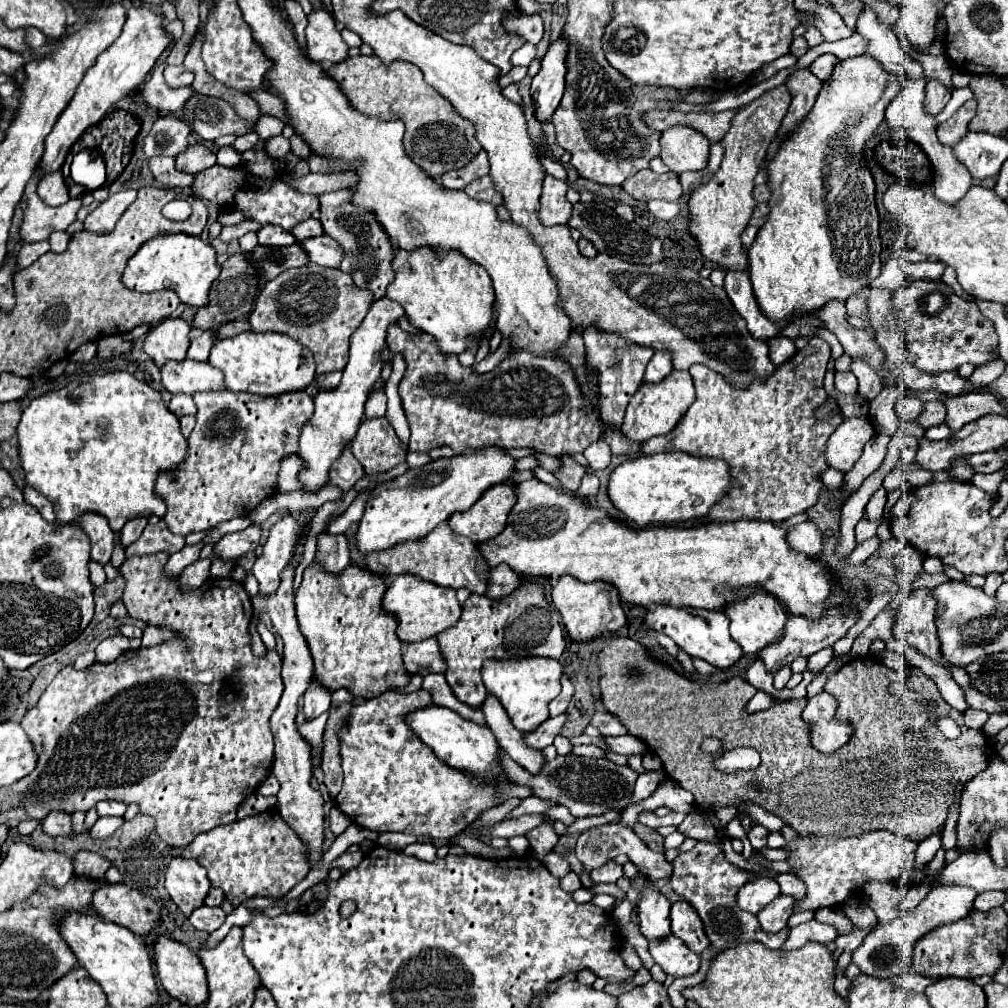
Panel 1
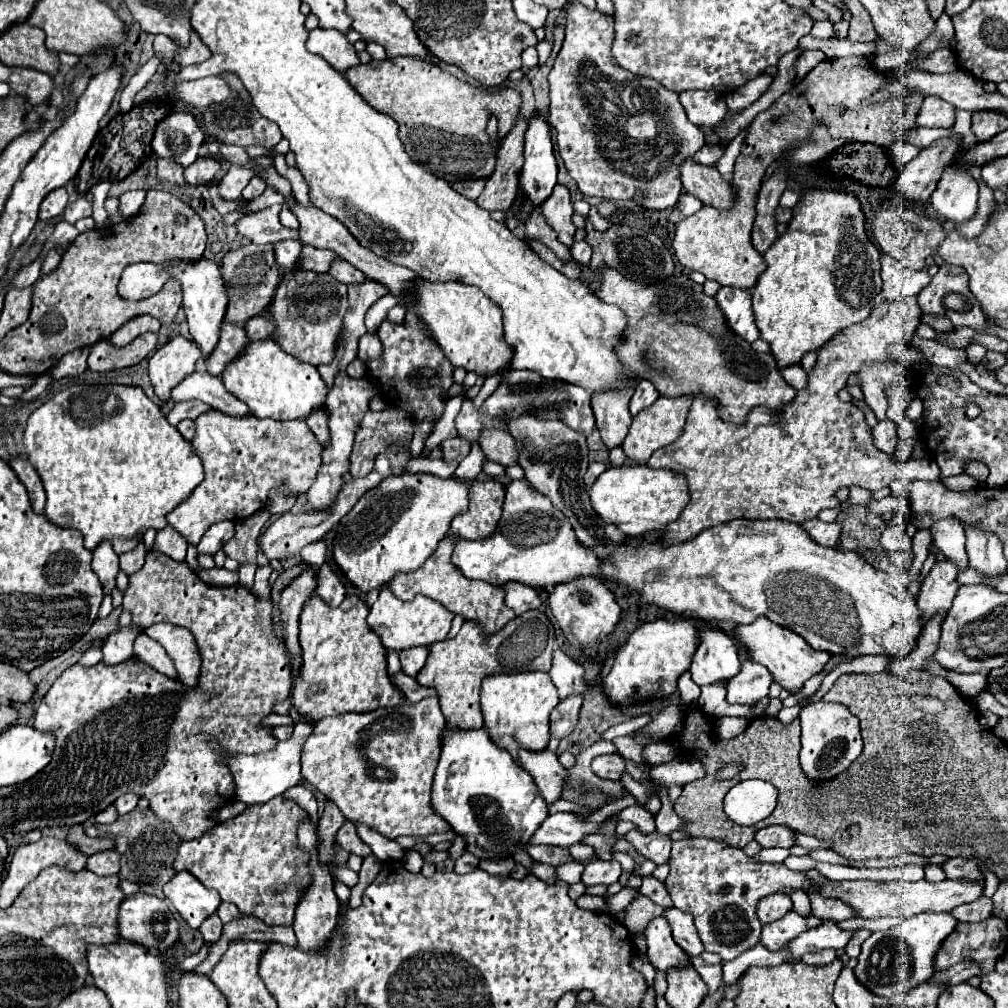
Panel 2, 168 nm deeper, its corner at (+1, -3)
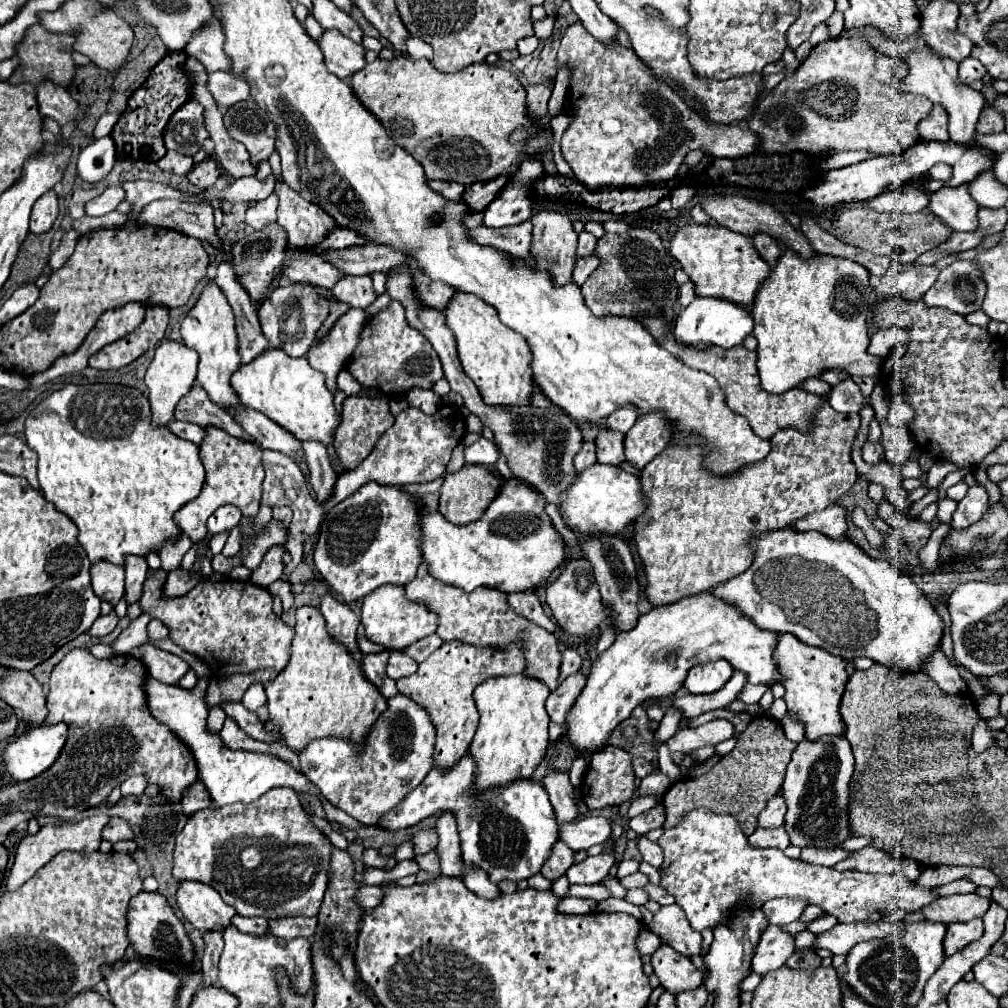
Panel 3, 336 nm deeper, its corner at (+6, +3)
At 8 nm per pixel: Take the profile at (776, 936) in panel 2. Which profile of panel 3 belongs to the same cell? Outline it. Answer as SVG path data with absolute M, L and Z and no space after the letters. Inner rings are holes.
M768 926L762 934L762 940L752 958L752 972L764 976L770 970L784 966L788 956L794 954L794 936L784 932L780 926Z

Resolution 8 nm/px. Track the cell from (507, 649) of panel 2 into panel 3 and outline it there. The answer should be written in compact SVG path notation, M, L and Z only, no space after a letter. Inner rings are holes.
M444 642L418 666L418 670L412 676L396 680L398 694L408 696L418 706L422 706L436 728L432 768L442 768L444 772L448 772L448 768L458 764L464 752L468 752L478 724L478 710L472 698L474 688L492 676L512 676L522 672L524 652L520 652L520 646L496 652L488 648L472 648L470 644L460 642Z

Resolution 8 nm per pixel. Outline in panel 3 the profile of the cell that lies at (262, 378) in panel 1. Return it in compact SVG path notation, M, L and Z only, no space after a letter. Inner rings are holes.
M278 348L268 350L264 356L260 356L260 360L240 366L240 370L232 376L232 388L246 408L266 414L278 426L294 434L300 442L316 440L328 446L342 422L340 412L332 404L332 392L324 384L324 374L312 370L304 356L290 358Z

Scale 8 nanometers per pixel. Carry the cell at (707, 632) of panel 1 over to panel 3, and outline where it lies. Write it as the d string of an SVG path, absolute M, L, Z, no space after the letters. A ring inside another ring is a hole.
M712 662L692 668L684 682L686 692L690 694L712 694L720 690L732 676L732 666L728 662Z

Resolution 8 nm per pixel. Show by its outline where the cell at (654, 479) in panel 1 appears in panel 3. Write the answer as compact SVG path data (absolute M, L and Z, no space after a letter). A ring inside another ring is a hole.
M592 464L582 470L576 480L568 486L568 490L560 496L558 508L564 524L572 532L596 536L596 534L616 534L626 528L634 516L644 512L644 502L640 496L640 480L616 466Z

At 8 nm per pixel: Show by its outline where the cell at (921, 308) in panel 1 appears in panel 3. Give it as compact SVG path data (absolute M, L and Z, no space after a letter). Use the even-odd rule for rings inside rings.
M958 260L942 268L936 284L922 296L928 306L946 308L956 314L970 314L982 308L986 282L972 260Z

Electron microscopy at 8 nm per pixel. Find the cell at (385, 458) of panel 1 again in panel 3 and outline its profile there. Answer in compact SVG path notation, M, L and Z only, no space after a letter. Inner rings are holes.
M346 396L342 404L342 424L336 430L334 438L334 450L338 454L338 460L344 464L346 470L352 470L362 464L364 458L374 450L374 444L378 438L394 424L394 416L390 414L388 400L386 398L366 398L366 396Z

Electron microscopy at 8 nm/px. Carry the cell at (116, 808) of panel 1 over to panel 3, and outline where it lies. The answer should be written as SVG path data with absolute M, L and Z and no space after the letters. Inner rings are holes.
M130 776L128 780L122 782L120 788L122 788L122 796L130 796L130 794L140 796L140 794L144 794L146 786L148 786L148 782L144 776Z

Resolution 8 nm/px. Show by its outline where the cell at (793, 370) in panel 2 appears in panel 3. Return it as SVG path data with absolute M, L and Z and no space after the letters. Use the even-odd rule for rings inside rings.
M808 380L808 384L802 384L802 388L816 396L830 396L830 392L832 392L832 386L826 384L824 380Z

